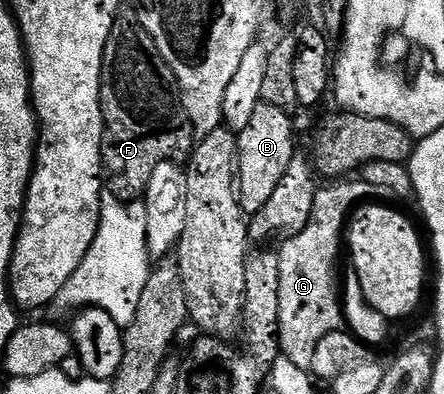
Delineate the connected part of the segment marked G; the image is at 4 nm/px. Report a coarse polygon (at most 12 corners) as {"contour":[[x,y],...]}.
{"contour":[[374,186],[317,191],[306,228],[278,248],[280,350],[310,369],[345,327],[346,225]]}

